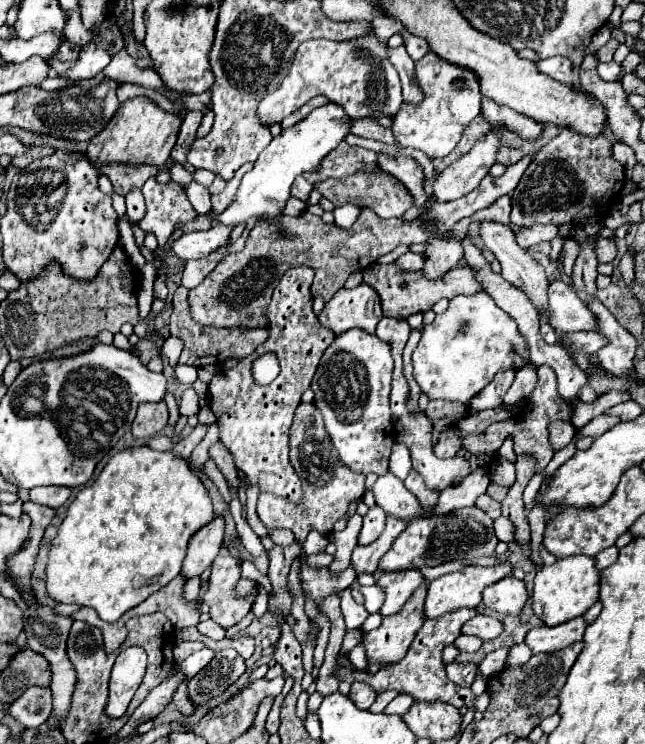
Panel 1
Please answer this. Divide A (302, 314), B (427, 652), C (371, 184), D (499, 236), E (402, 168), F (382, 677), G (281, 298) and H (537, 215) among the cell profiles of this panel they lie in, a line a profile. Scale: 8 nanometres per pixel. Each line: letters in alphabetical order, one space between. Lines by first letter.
A G
B F
C
D
E
H

